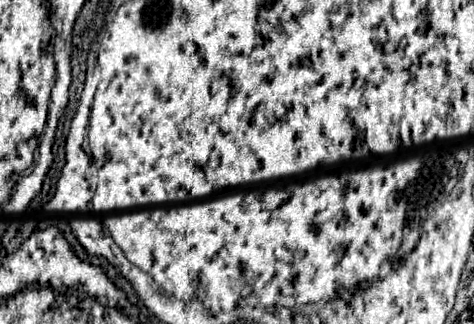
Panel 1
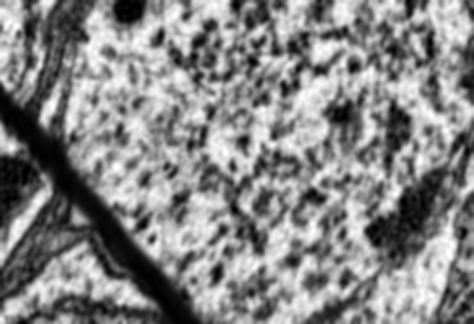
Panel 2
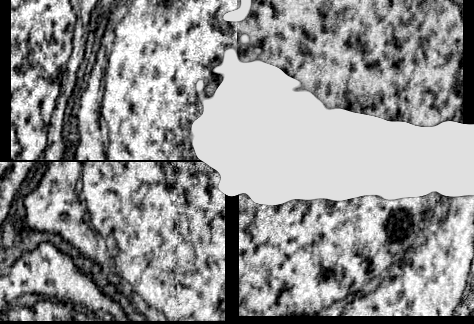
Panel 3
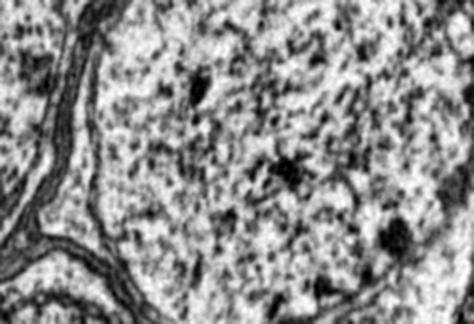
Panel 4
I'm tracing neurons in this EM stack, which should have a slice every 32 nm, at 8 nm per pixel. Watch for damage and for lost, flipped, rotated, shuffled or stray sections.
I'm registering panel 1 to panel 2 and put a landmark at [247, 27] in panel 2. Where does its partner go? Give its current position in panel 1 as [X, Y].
[265, 42]

